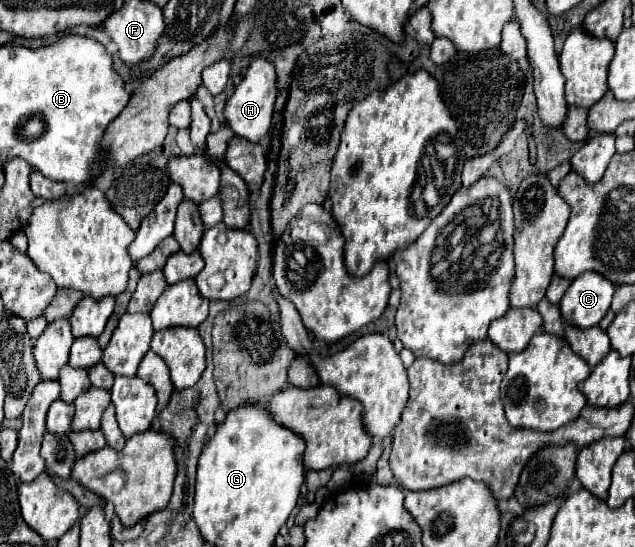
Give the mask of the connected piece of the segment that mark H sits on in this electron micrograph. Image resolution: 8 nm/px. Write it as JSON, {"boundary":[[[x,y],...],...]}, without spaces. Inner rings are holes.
{"boundary":[[[255,57],[251,61],[245,77],[241,79],[241,83],[235,87],[233,95],[225,103],[225,121],[237,137],[245,137],[247,141],[257,143],[269,135],[271,125],[273,125],[273,105],[275,105],[275,95],[277,95],[275,79],[277,79],[275,69],[269,61],[261,57]]]}

